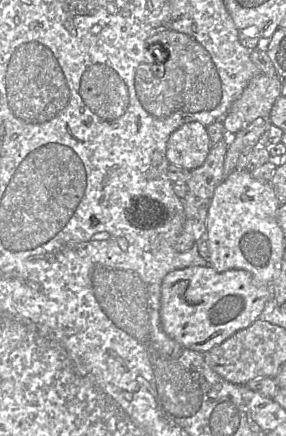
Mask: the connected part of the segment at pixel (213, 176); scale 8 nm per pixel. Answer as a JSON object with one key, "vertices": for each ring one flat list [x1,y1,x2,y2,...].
{"vertices":[[223,140,211,146,204,163,190,171,190,177,186,182,187,193,182,200,185,211,184,232,190,233,195,242,206,240,206,219,208,209,216,187,224,180,224,160,227,152,227,144]]}

